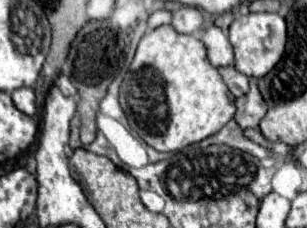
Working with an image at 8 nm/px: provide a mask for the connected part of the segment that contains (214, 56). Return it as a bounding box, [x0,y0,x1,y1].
[202,27,234,67]

